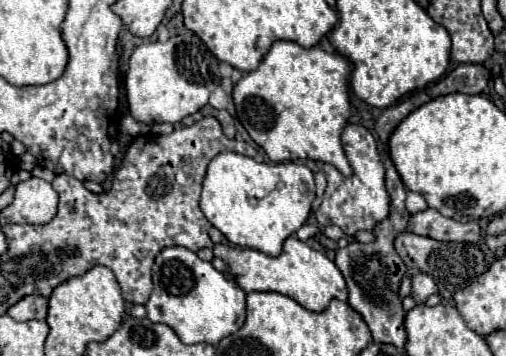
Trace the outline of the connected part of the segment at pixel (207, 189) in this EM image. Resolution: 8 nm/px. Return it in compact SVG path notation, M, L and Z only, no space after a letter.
M221 152L207 168L201 210L231 244L253 248L267 256L279 256L285 238L307 222L313 200L315 182L307 166L295 162L265 164L235 152Z

